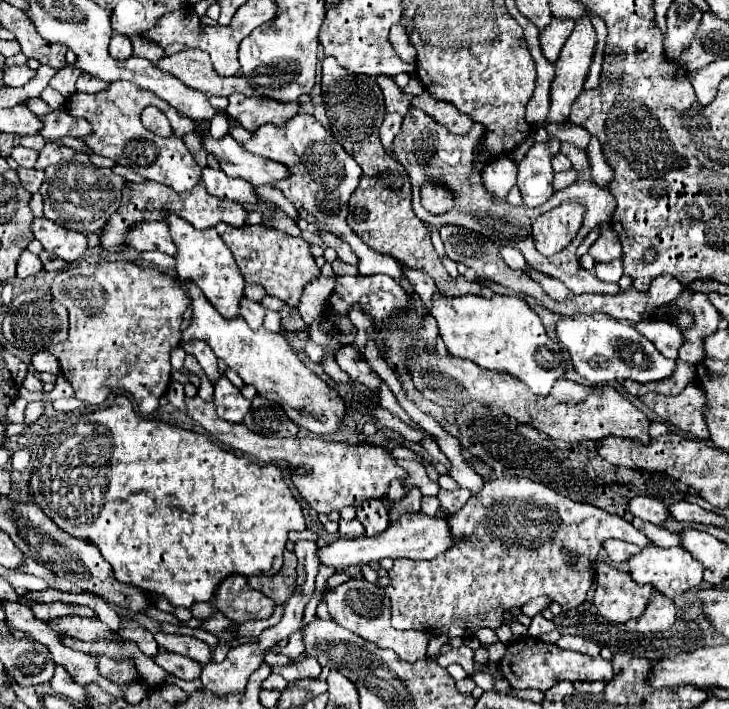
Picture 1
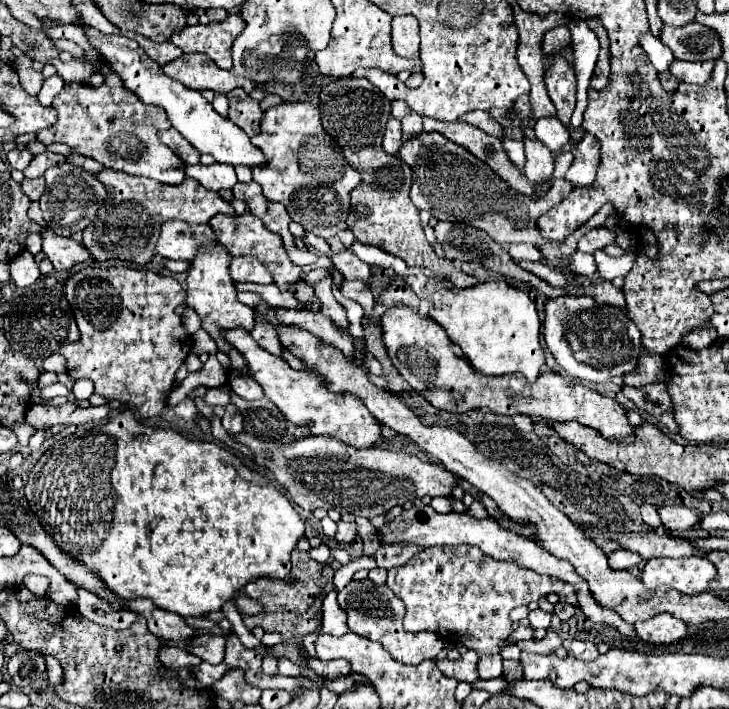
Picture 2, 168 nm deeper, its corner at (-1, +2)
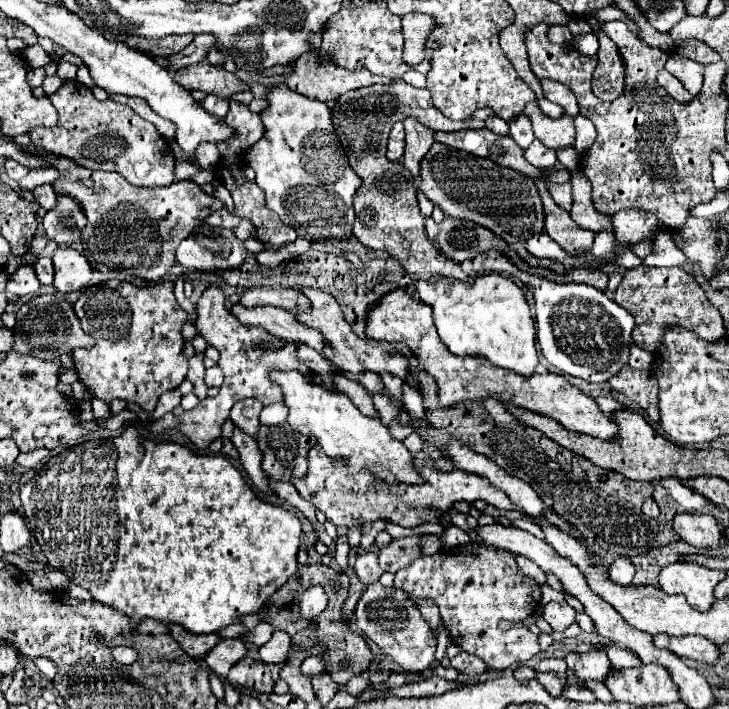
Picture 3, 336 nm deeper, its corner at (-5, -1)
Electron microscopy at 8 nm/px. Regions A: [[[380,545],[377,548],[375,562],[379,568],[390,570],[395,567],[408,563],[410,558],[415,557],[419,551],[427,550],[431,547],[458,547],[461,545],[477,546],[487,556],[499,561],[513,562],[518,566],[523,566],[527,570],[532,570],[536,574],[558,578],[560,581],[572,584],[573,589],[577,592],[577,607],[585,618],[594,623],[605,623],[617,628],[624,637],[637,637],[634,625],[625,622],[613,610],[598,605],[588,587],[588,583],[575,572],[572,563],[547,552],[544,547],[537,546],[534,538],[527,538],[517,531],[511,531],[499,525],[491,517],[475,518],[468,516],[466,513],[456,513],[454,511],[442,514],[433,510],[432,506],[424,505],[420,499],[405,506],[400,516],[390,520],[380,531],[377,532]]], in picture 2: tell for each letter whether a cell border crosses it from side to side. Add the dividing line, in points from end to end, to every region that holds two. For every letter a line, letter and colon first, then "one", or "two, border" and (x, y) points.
A: two, border (380, 545), (387, 545), (390, 542), (410, 543), (417, 545), (421, 550)

